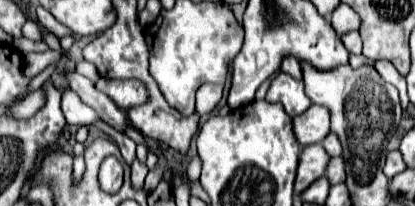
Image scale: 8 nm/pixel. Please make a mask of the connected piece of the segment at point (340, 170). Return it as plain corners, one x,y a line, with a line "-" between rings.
330,158
328,166
326,166
326,178
330,180
330,184
338,184
338,182
346,180
342,158

